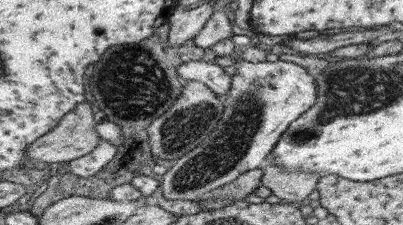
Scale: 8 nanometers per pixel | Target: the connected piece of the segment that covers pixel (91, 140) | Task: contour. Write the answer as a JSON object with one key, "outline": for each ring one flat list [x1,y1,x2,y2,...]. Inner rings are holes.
{"outline":[[87,102,77,103,59,119,59,122,49,132,39,136,39,139,35,140,33,144,27,145,25,157,35,160,37,163,66,164,68,161,75,160,75,158,85,156,101,140,95,133,95,129,93,129,94,125,93,115,89,110,89,106,87,106]]}

